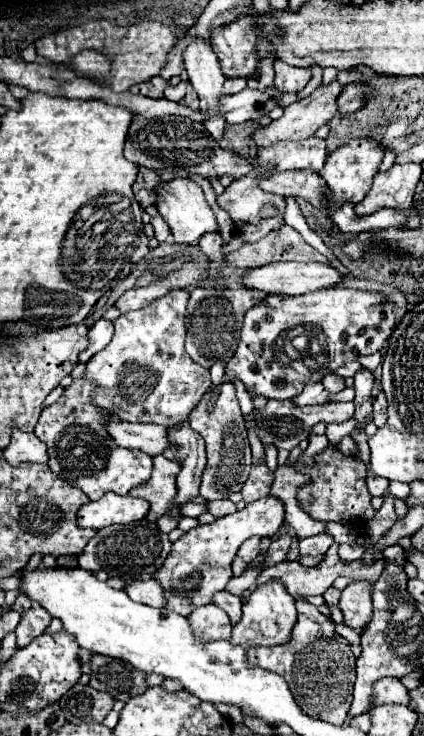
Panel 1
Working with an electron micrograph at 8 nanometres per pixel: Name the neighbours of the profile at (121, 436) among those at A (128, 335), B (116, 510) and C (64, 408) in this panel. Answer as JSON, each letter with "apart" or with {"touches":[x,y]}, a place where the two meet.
{"A":{"touches":[140,422]},"B":"apart","C":{"touches":[121,446]}}

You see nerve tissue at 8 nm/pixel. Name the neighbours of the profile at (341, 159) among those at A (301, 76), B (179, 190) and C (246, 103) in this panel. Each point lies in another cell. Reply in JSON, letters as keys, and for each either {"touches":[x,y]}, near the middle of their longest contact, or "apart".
{"A":"apart","B":"apart","C":"apart"}

